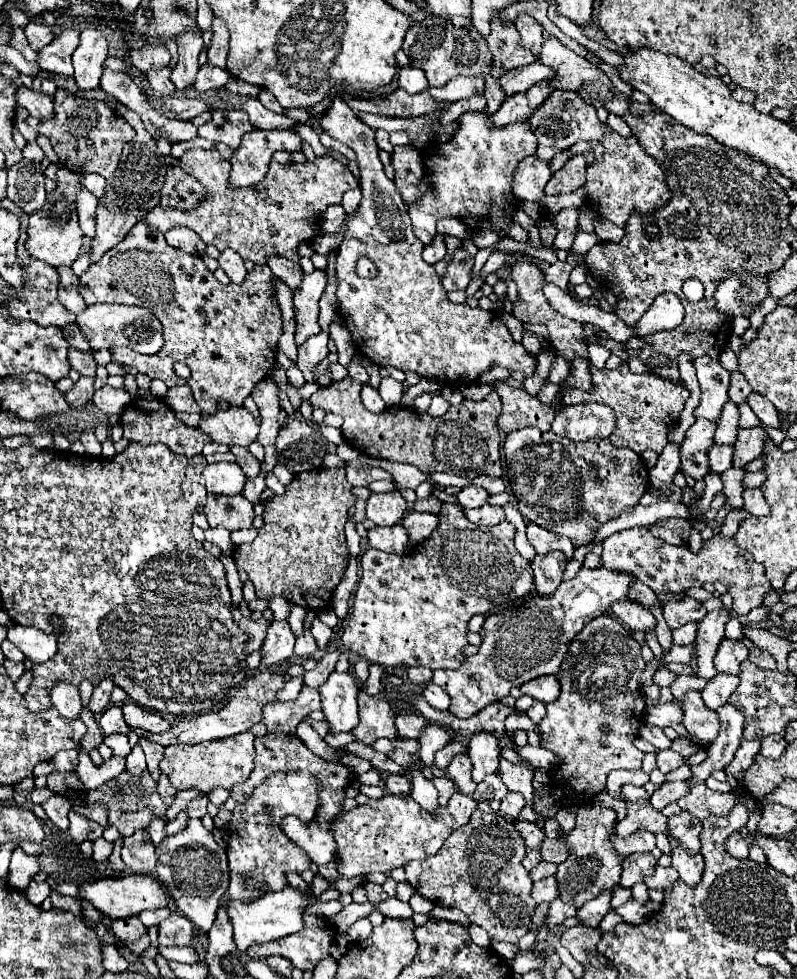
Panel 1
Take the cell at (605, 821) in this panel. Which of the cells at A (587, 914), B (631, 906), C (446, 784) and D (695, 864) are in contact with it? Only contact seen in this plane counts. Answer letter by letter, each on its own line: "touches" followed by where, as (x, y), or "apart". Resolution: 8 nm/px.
A: touches (595, 896)
B: apart
C: apart
D: apart

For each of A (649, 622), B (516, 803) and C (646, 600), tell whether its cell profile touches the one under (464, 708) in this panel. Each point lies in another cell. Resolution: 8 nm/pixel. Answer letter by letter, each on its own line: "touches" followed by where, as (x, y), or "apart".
A: touches (616, 602)
B: apart
C: touches (628, 587)

